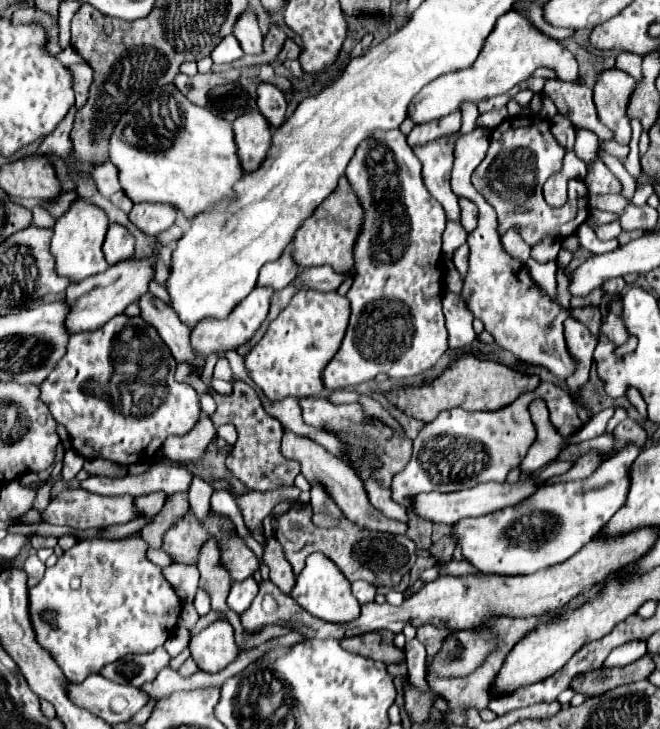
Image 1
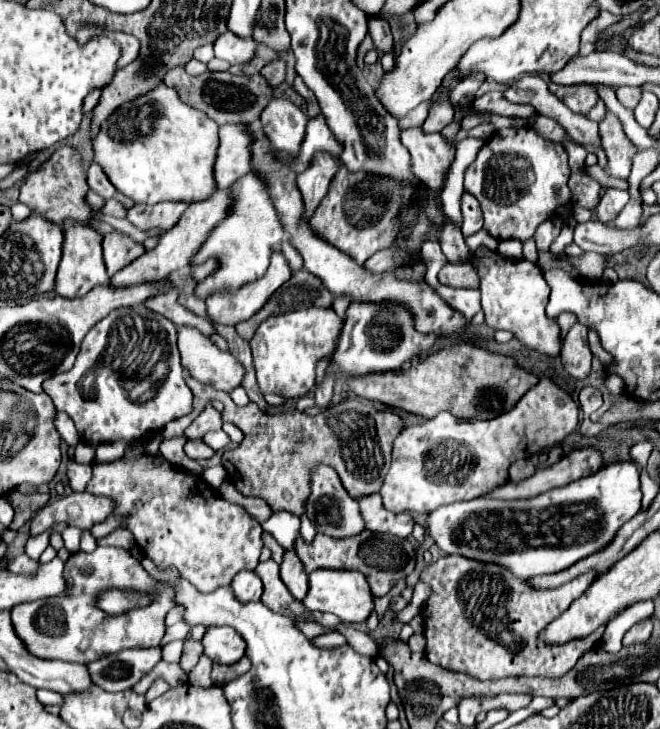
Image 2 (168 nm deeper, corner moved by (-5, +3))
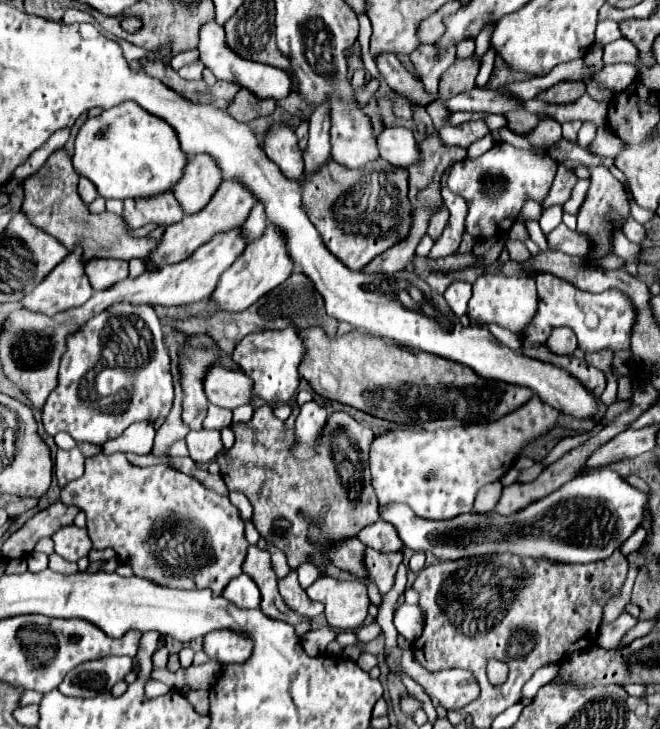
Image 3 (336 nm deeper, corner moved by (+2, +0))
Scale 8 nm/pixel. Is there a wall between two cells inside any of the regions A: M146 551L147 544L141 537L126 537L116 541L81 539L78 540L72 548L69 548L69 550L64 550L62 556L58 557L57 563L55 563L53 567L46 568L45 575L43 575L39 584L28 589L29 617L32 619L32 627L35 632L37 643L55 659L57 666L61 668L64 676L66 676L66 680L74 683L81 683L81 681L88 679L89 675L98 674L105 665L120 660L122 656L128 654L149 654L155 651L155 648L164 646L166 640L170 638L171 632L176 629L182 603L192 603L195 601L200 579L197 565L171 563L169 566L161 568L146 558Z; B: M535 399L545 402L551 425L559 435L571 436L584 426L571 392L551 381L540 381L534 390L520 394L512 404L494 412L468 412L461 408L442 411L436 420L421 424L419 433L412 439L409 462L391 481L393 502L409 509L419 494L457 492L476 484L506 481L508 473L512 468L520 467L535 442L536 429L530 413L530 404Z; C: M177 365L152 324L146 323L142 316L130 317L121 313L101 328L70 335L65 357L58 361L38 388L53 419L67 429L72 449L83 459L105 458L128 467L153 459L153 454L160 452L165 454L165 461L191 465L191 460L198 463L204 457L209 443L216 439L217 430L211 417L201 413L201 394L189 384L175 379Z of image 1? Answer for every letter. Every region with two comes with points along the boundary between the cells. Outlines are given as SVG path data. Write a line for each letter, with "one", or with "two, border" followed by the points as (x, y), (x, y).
A: two, border (162, 568), (161, 573), (169, 582), (181, 603)
B: one
C: two, border (202, 415), (184, 434), (171, 434), (161, 444), (160, 452)

